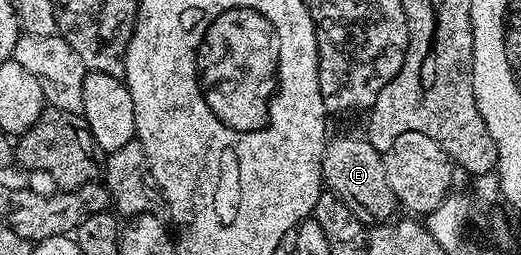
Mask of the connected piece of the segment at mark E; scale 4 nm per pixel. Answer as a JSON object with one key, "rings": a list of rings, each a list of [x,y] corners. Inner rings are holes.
{"rings":[[[347,136],[330,139],[321,159],[321,177],[326,189],[336,193],[362,224],[372,226],[388,223],[396,215],[395,210],[397,211],[399,205],[386,180],[384,157],[371,146],[368,139]]]}

